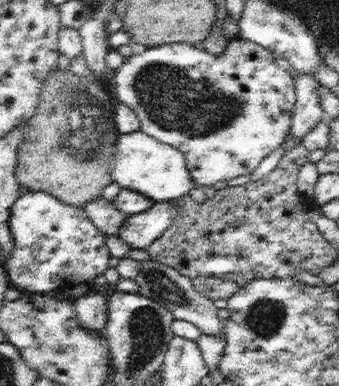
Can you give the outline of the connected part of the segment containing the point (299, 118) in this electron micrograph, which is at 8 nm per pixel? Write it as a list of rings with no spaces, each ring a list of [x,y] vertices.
[[[297,73],[296,75],[296,107],[292,115],[292,137],[285,143],[286,151],[300,144],[302,138],[323,122],[322,97],[319,91],[320,81],[314,74]]]

